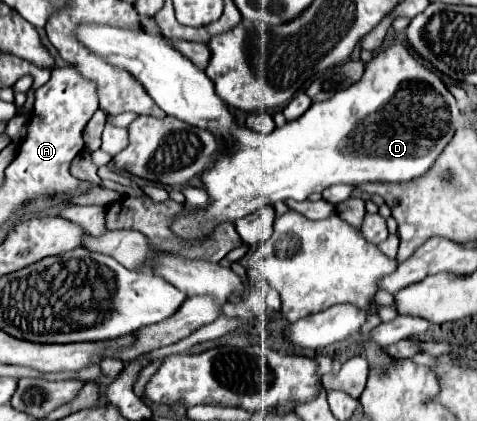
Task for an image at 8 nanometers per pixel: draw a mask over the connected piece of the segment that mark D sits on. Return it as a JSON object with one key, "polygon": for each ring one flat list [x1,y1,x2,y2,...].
{"polygon":[[101,24,79,26,77,38,109,64,119,66,127,70,133,78,137,78,143,84,145,92,167,116,175,116,191,126,209,130,213,136,219,138,221,144,227,144,217,152,217,158,199,174,201,186,209,194,209,206,185,206,185,210,173,218,171,228,175,236,187,242,203,240,221,222,234,224,237,218,243,218,261,206,273,207,275,202,285,202,288,199,305,200,309,194,323,192,333,184,359,186,363,182,413,180,433,166,435,158,453,138,459,120,459,108,453,94,447,90,441,78,429,68,425,68,421,60,413,56,411,48,399,38,395,38,387,48,379,50,379,54,367,64,365,74,359,82,337,92,325,102,315,102,301,118,291,120,283,128,275,128,271,134,265,136,245,126,237,126,235,116,229,112,229,106,217,96,213,82,205,76,205,72,197,70,191,60,171,48,165,38,153,36,147,30,131,32]]}

